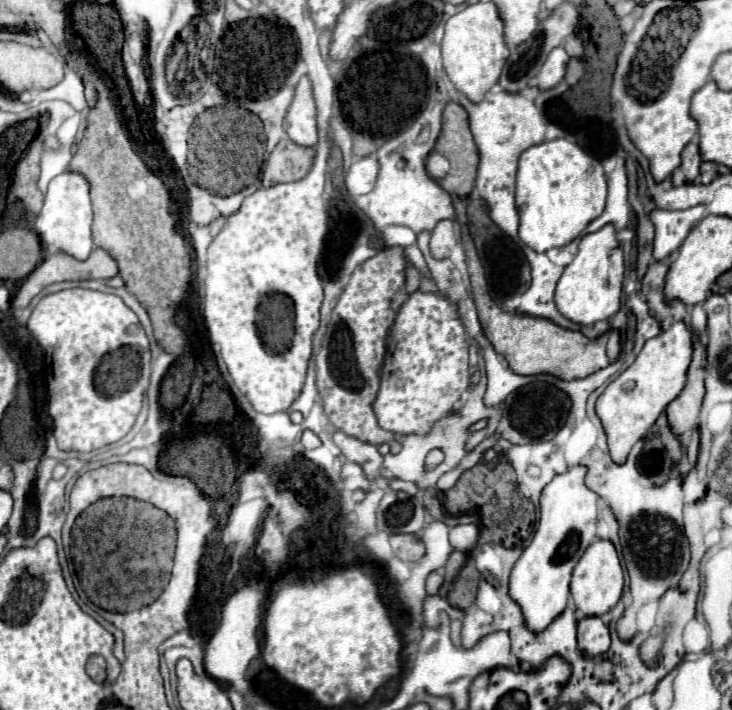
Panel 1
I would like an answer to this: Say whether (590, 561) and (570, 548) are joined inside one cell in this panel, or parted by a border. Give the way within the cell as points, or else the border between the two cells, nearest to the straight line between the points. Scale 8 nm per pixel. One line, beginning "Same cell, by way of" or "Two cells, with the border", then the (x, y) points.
Two cells, with the border (570, 601), (569, 586), (574, 567), (590, 545)

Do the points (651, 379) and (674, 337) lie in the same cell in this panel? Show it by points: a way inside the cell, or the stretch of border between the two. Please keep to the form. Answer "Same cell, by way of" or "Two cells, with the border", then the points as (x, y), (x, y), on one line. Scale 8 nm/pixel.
Same cell, by way of (679, 362)

